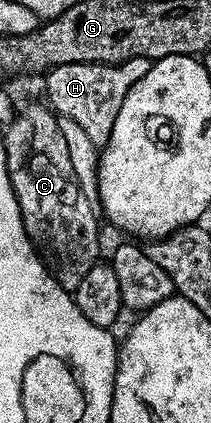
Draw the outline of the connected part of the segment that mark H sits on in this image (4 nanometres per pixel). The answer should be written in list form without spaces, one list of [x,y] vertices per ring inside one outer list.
[[[135,57],[128,59],[126,63],[110,65],[108,63],[68,63],[67,65],[59,65],[53,68],[44,76],[45,91],[49,94],[47,103],[50,108],[61,119],[73,119],[79,125],[83,125],[83,133],[87,133],[87,137],[91,137],[91,141],[99,149],[104,148],[111,137],[111,129],[115,125],[115,117],[119,113],[119,109],[125,100],[125,94],[133,87],[135,81],[139,81],[149,72],[151,60],[147,57]]]

